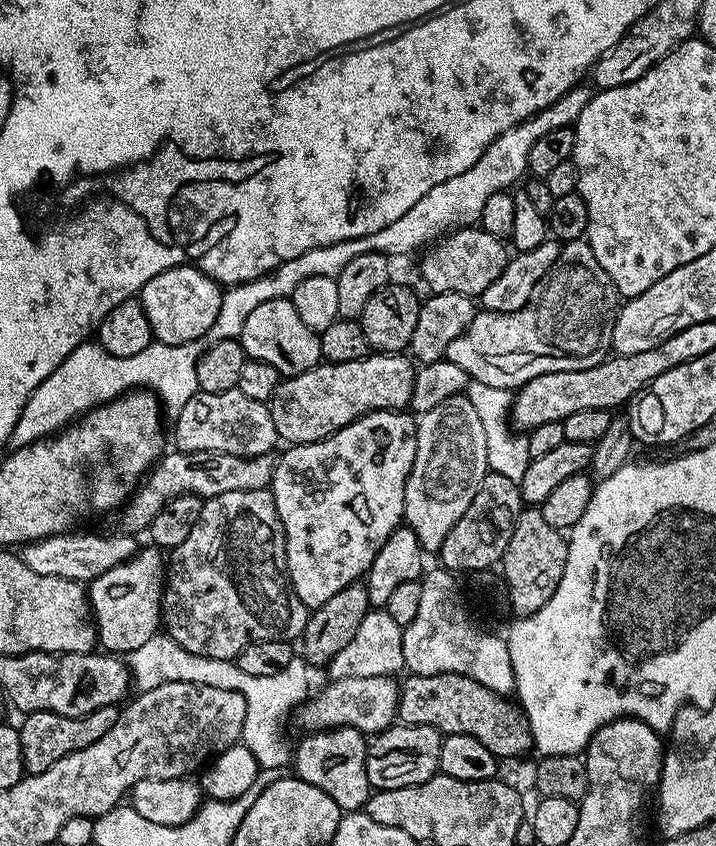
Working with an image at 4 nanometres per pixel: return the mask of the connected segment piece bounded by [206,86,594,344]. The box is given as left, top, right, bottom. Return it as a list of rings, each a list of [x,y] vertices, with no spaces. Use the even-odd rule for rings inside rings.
[[[577,86],[570,89],[566,94],[562,94],[562,98],[558,98],[558,102],[538,110],[521,124],[510,126],[510,130],[506,130],[498,138],[494,138],[490,146],[486,146],[486,154],[482,154],[482,158],[478,158],[478,162],[474,162],[470,170],[462,170],[454,178],[446,178],[446,182],[432,187],[427,194],[422,194],[422,198],[418,198],[418,202],[414,202],[414,206],[410,206],[410,210],[406,210],[406,214],[402,214],[402,218],[390,222],[390,226],[382,226],[382,230],[374,230],[374,234],[369,236],[306,250],[298,254],[298,258],[290,258],[290,262],[282,262],[282,266],[267,272],[265,276],[259,276],[245,284],[231,285],[224,292],[218,318],[214,318],[214,326],[210,326],[208,331],[207,343],[239,340],[242,326],[246,326],[246,317],[255,308],[262,306],[262,302],[291,297],[295,287],[306,278],[330,278],[342,274],[342,269],[353,258],[358,258],[358,254],[377,252],[389,258],[408,256],[411,252],[419,253],[426,245],[455,229],[475,225],[479,221],[482,206],[486,206],[486,198],[490,198],[490,194],[511,189],[513,187],[511,184],[525,179],[530,146],[534,146],[534,142],[538,142],[538,138],[542,138],[549,130],[571,128],[575,125],[582,110],[594,95],[591,87],[588,87],[589,89],[584,87]]]

